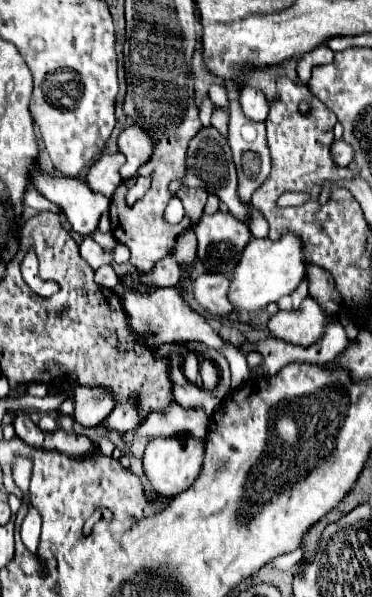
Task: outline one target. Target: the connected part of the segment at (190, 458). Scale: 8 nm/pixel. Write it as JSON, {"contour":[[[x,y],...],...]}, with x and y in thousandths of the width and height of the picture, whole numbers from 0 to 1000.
{"contour":[[[468,729],[457,735],[414,735],[392,745],[387,792],[430,836],[473,832],[500,822],[532,799],[548,769],[548,742],[516,729]]]}

